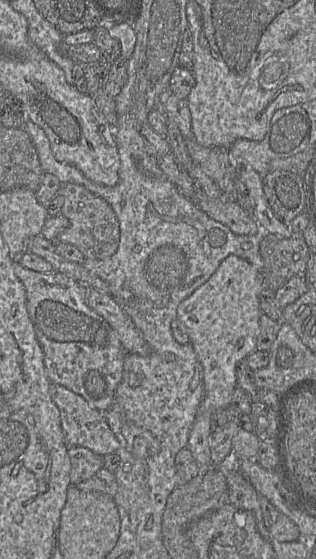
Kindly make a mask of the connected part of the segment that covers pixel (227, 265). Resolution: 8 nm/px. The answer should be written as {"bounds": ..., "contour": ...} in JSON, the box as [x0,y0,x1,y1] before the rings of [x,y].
{"bounds":[177,256,265,467],"contour":[[[227,256],[212,276],[177,307],[177,319],[187,328],[192,345],[202,366],[204,395],[192,424],[187,448],[200,467],[212,465],[209,436],[210,418],[214,411],[229,406],[236,384],[236,367],[256,349],[261,315],[259,294],[265,287],[262,272],[246,260]]]}

